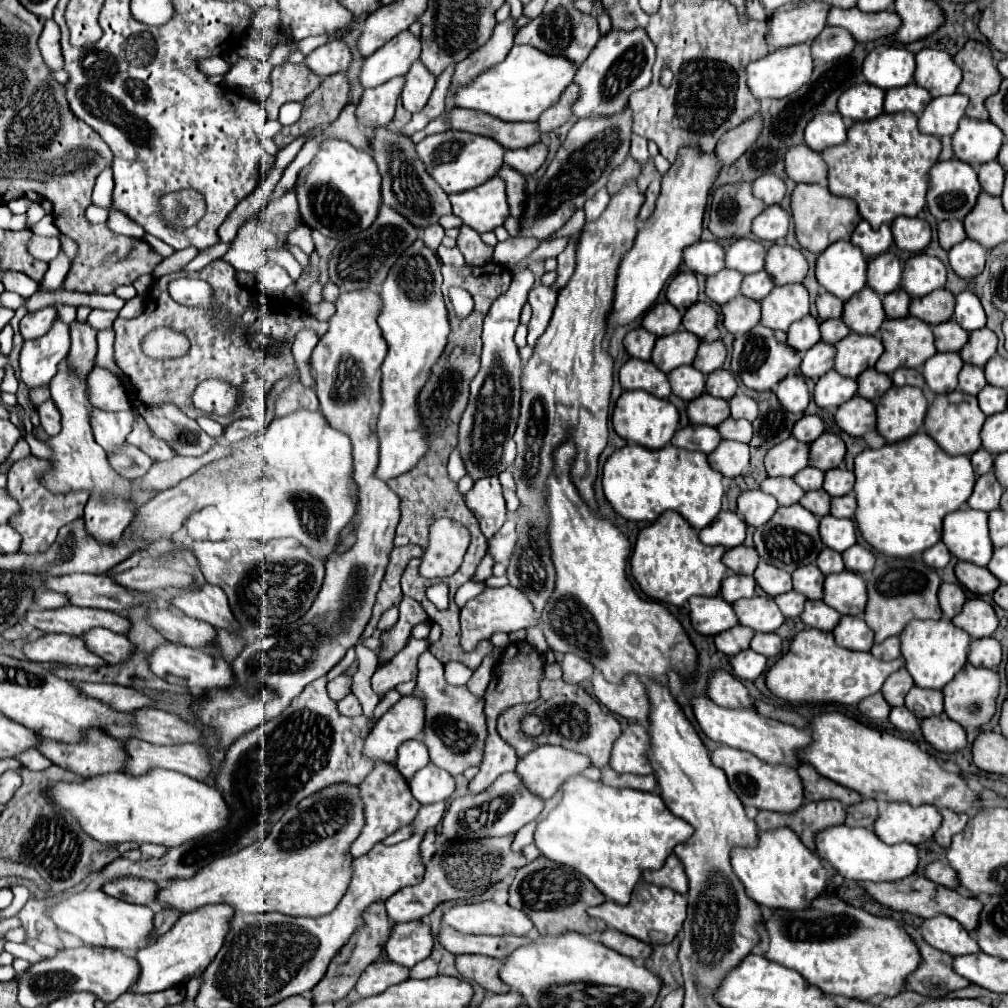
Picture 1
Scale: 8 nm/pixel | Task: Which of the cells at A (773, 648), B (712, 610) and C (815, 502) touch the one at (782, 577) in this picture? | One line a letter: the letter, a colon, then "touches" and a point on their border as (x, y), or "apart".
A: apart
B: apart
C: apart

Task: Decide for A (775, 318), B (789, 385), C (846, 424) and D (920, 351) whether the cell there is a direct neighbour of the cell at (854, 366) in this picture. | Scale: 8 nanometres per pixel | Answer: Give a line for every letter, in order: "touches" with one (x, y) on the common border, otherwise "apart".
A: apart
B: apart
C: apart
D: touches (883, 349)

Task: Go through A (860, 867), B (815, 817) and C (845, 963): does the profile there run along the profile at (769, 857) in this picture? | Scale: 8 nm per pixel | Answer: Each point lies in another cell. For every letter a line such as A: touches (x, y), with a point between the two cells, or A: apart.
A: touches (823, 862)
B: touches (795, 833)
C: touches (797, 910)

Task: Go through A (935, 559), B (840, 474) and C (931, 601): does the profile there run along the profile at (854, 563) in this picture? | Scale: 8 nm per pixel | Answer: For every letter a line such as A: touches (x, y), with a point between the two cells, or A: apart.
A: apart
B: apart
C: touches (873, 566)

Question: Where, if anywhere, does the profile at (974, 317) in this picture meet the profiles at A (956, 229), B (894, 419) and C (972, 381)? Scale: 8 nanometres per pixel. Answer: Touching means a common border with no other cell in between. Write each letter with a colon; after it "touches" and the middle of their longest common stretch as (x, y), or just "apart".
A: apart
B: apart
C: apart

